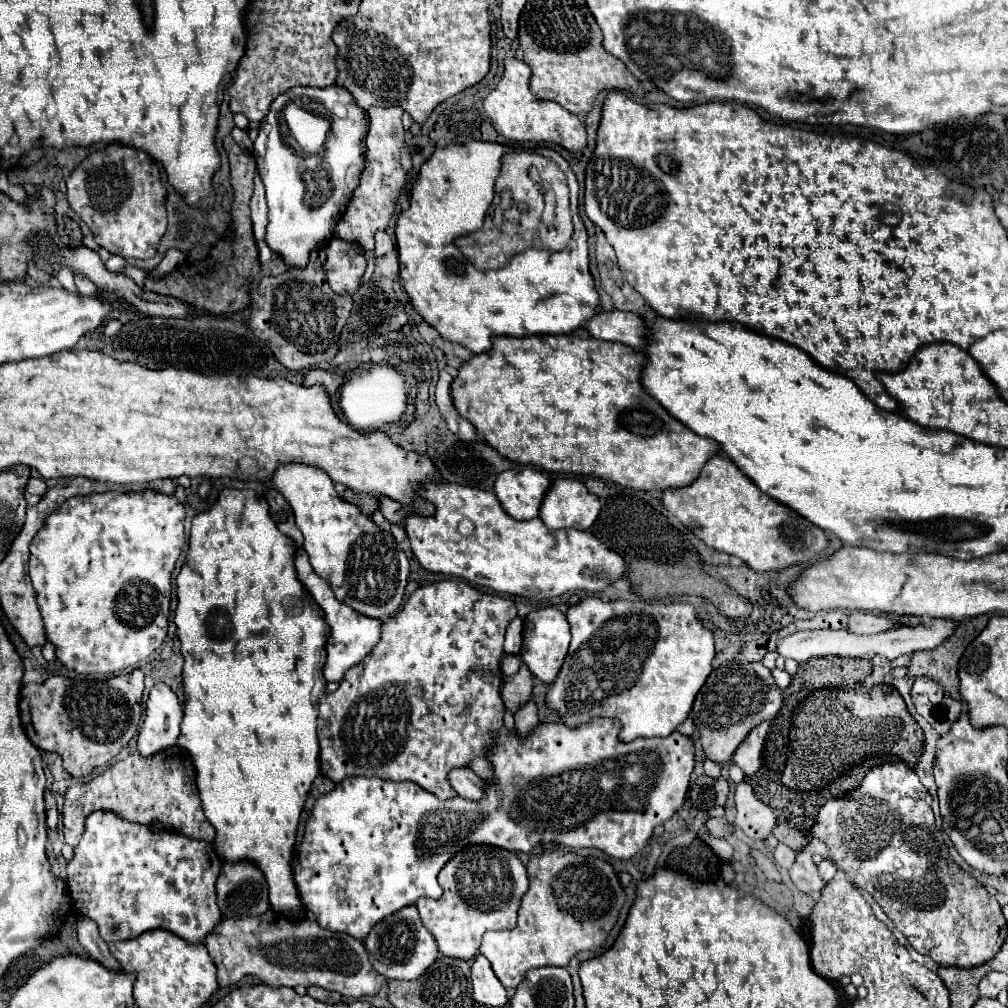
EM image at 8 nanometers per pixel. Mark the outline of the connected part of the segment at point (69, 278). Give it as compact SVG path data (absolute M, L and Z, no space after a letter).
M62 269L58 275L56 275L56 279L58 279L58 283L64 287L64 289L68 289L68 291L72 291L72 293L76 293L76 285L74 285L74 275L72 275L72 271L70 269Z

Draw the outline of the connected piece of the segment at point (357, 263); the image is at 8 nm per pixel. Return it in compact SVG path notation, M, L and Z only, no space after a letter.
M332 237L330 243L320 249L320 263L336 295L354 295L358 291L366 271L366 257L356 243Z

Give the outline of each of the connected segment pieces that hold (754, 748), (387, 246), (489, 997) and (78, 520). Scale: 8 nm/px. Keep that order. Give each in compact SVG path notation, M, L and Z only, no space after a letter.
M764 721L762 725L758 725L748 737L746 741L736 749L732 761L746 773L746 775L754 775L760 767L762 767L762 745L766 739L766 733L770 729L770 721Z
M376 231L376 249L374 249L374 257L384 257L386 253L390 253L394 249L392 239L386 235L386 231Z
M476 955L472 967L470 967L470 979L472 979L472 999L482 1007L504 1007L508 1003L508 995L504 985L500 985L500 979L494 977L492 967L484 959L484 955Z
M152 489L144 491L108 491L108 493L90 493L80 497L70 497L60 505L60 509L48 515L44 527L36 533L30 545L30 579L38 595L38 607L44 617L46 637L56 645L56 657L76 673L116 673L120 669L134 667L138 661L146 659L152 651L156 651L168 631L168 615L170 615L170 589L172 589L172 571L186 543L184 537L184 505L174 495L162 495Z

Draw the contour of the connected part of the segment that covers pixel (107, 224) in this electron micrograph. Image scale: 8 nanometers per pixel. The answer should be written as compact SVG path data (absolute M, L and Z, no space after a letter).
M110 143L86 157L66 179L66 187L70 207L88 225L100 247L140 259L156 253L154 243L160 243L168 225L168 191L162 185L158 165L148 153L122 143Z

